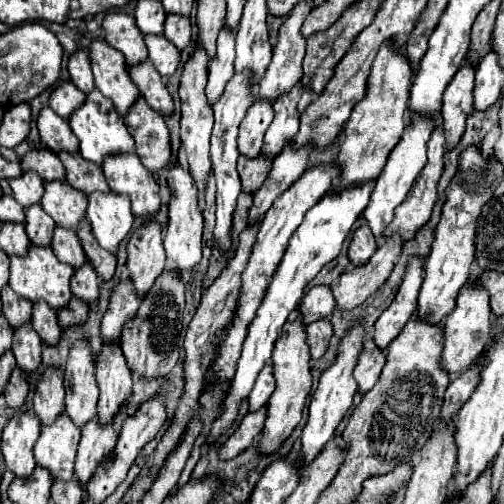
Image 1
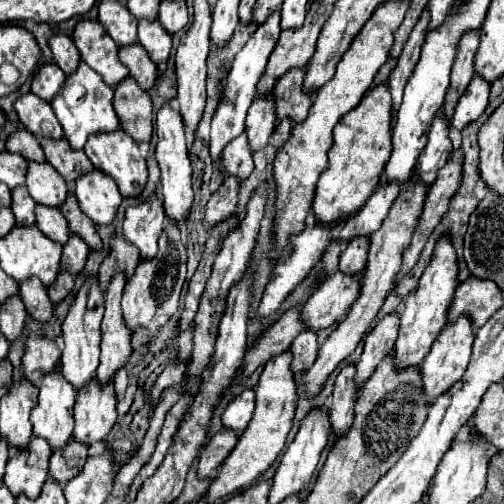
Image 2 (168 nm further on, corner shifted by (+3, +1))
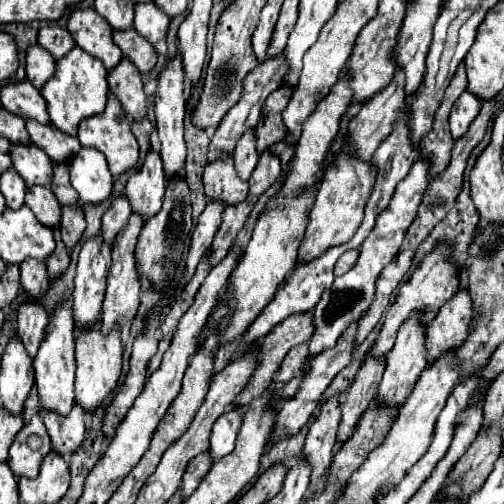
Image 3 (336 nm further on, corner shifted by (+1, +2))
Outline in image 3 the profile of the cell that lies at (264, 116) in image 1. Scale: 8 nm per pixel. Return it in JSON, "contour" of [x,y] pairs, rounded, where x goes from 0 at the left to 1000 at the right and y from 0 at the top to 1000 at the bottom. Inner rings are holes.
{"contour":[[[460,312],[413,323],[405,335],[405,387],[448,407],[472,407],[492,387],[492,363],[472,355]]]}

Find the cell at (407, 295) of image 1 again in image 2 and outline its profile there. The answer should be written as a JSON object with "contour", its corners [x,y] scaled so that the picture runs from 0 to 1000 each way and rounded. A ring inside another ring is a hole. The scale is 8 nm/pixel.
{"contour":[[[790,619],[762,627],[738,651],[738,659],[726,667],[718,710],[706,722],[706,730],[710,730],[706,754],[714,766],[730,754],[730,746],[738,746],[746,726],[758,718],[758,710],[782,694],[782,675],[790,667],[790,627],[794,627]]]}

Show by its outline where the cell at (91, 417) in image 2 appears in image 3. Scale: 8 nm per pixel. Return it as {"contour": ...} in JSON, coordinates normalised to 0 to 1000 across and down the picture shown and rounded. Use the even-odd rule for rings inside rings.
{"contour":[[[190,637],[190,649],[175,649],[175,661],[151,657],[151,800],[163,804],[167,815],[183,819],[230,772],[242,736],[242,696],[238,657],[218,657],[206,665],[198,657],[198,637]]]}

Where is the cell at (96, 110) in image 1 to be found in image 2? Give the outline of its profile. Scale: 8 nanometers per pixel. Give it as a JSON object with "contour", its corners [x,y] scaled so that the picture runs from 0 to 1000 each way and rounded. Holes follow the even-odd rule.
{"contour":[[[159,123],[159,135],[147,151],[131,155],[127,175],[107,190],[103,198],[103,214],[111,222],[111,234],[119,238],[123,254],[127,254],[127,274],[139,282],[139,290],[147,298],[163,298],[171,278],[187,266],[202,266],[202,262],[226,262],[238,258],[234,246],[234,230],[222,214],[222,175],[210,171],[202,163],[202,155],[167,123]]]}

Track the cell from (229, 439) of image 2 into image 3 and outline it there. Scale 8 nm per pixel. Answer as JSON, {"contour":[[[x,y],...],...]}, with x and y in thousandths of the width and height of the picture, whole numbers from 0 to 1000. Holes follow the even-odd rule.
{"contour":[[[397,899],[389,911],[381,911],[373,919],[373,931],[361,946],[361,994],[369,994],[389,974],[389,966],[397,962],[405,942],[413,938],[417,923],[421,923],[421,911],[413,899]]]}

